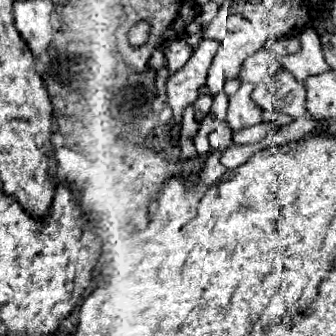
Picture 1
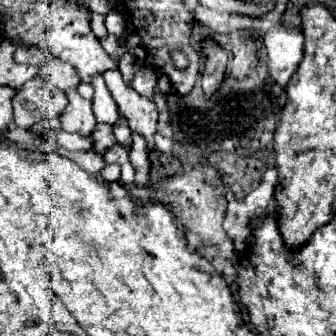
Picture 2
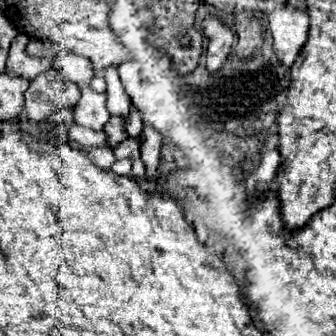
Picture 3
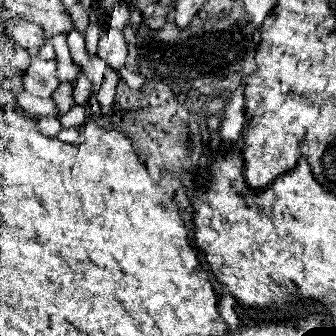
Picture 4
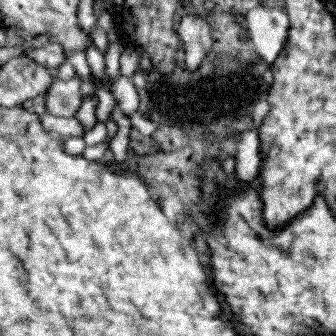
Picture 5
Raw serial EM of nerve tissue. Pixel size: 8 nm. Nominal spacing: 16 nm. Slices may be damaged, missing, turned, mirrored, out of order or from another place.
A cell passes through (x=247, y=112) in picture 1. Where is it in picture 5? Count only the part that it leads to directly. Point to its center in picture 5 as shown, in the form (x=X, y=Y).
(x=64, y=99)

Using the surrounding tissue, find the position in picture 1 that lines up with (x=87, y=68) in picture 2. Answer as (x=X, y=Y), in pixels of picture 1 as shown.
(x=229, y=63)

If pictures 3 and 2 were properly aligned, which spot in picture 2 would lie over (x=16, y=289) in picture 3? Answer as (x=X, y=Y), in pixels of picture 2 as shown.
(x=9, y=297)

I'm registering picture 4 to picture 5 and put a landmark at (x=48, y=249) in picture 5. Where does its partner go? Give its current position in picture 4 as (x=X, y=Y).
(x=19, y=228)

